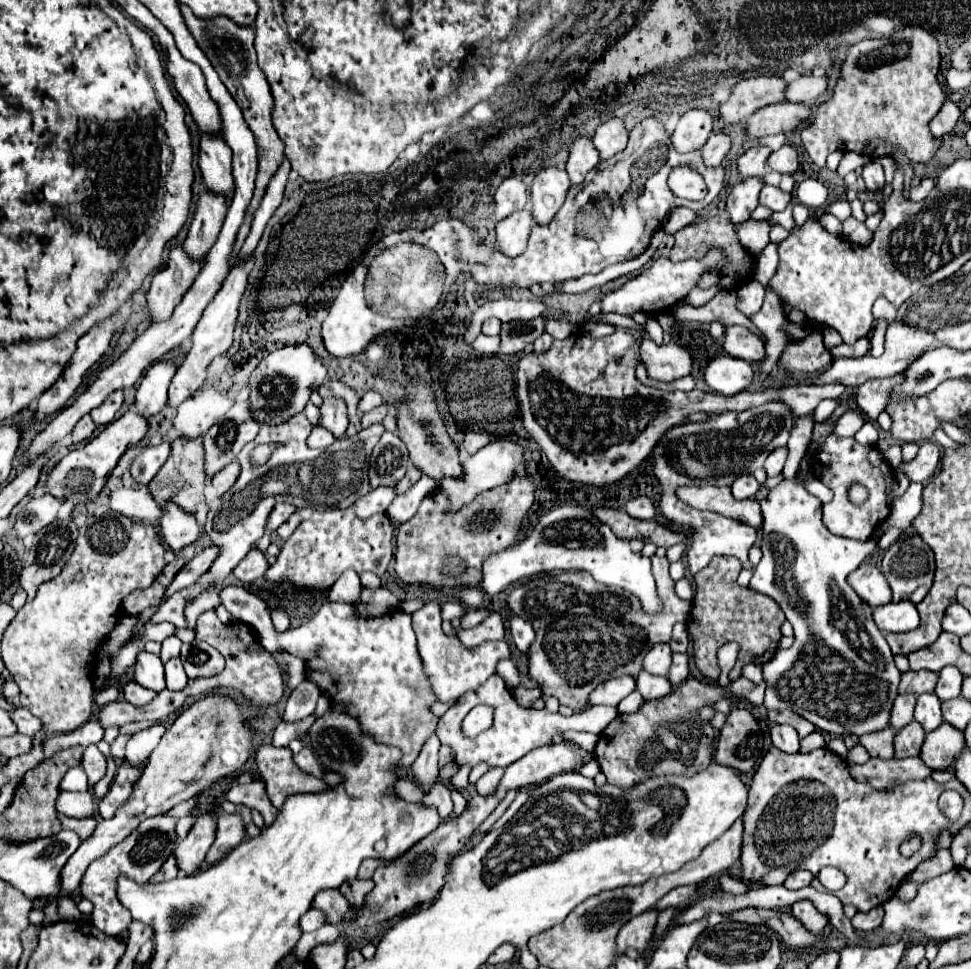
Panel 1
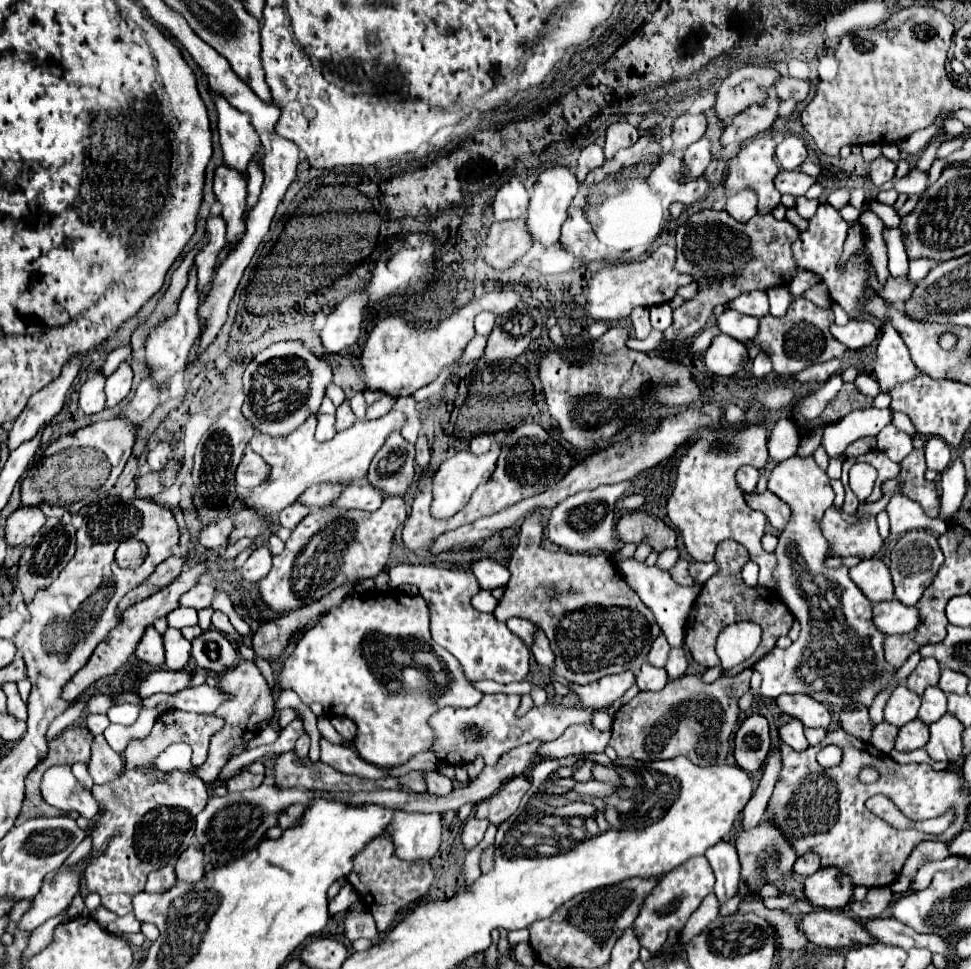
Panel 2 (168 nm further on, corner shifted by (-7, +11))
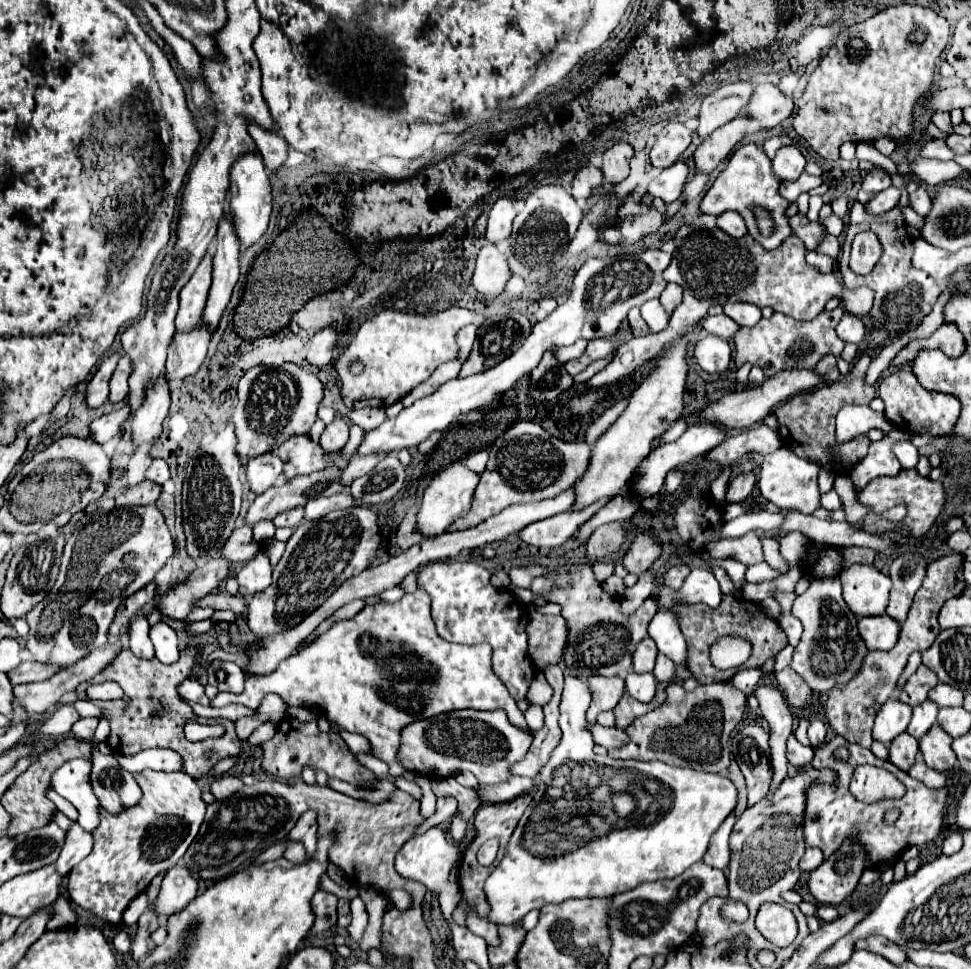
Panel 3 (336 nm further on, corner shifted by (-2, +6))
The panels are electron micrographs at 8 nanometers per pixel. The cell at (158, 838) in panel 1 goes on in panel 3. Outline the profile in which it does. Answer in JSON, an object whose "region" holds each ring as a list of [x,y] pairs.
{"region":[[[146,769],[134,779],[142,789],[140,803],[120,813],[108,813],[100,807],[100,825],[92,831],[94,849],[68,873],[70,899],[110,925],[120,925],[128,903],[144,893],[158,873],[168,871],[184,857],[206,813],[202,791],[196,779],[186,773]]]}

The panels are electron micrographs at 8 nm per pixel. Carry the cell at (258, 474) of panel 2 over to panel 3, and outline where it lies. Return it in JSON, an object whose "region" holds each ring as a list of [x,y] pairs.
{"region":[[[268,453],[264,457],[254,457],[252,461],[246,463],[246,479],[250,491],[256,495],[264,493],[268,487],[278,483],[280,475],[282,475],[282,461]]]}

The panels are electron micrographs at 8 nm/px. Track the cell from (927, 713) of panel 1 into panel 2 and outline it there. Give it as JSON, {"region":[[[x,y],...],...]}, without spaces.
{"region":[[[927,688],[923,694],[923,704],[919,708],[919,720],[925,724],[933,724],[947,712],[947,696],[941,688]]]}

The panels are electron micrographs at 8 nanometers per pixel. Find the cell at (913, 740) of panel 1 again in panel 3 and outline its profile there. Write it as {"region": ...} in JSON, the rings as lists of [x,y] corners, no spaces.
{"region":[[[900,733],[900,737],[896,737],[890,743],[888,761],[894,763],[902,771],[910,769],[910,765],[916,761],[916,755],[918,755],[918,739],[914,739],[908,733]]]}

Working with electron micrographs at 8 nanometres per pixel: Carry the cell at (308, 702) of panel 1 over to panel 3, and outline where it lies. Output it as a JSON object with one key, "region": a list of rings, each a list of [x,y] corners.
{"region":[[[262,723],[262,725],[248,737],[248,741],[250,741],[250,745],[260,745],[260,743],[268,741],[274,733],[276,733],[276,723]]]}

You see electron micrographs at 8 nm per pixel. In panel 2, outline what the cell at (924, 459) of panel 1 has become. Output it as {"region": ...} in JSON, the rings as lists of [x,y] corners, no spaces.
{"region":[[[935,436],[929,438],[927,444],[925,444],[925,460],[927,460],[929,470],[943,472],[951,462],[951,450],[945,444],[945,440],[935,438]]]}

